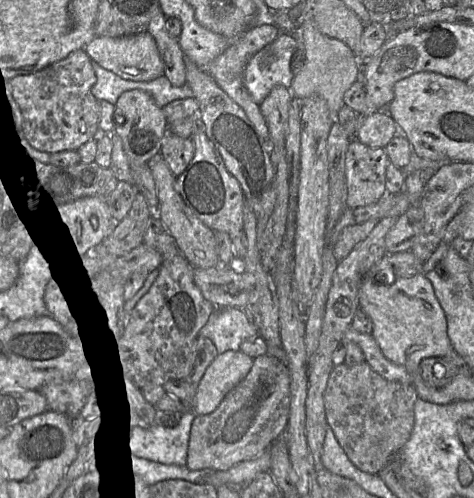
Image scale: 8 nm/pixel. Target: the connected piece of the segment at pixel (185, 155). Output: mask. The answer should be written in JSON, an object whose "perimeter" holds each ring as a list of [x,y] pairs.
{"perimeter":[[[173,133],[165,135],[160,155],[167,163],[172,174],[177,177],[187,168],[195,155],[191,138],[182,138]]]}

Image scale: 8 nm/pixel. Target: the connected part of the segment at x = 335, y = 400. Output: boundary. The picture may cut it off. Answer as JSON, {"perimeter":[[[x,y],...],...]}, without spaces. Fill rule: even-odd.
{"perimeter":[[[363,361],[355,365],[347,365],[346,363],[342,363],[334,366],[330,374],[324,394],[327,424],[328,427],[330,427],[333,430],[337,441],[347,454],[348,458],[358,469],[369,474],[379,475],[380,470],[391,460],[394,460],[397,454],[401,452],[401,449],[404,446],[404,444],[410,438],[414,426],[414,404],[417,399],[418,393],[412,384],[405,384],[397,381],[387,380],[383,378],[381,375],[379,375],[377,372],[375,372],[366,361]]]}

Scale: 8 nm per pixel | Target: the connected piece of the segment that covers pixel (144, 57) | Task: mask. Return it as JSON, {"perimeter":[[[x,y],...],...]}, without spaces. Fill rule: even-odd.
{"perimeter":[[[148,32],[124,37],[94,37],[84,48],[92,61],[125,80],[147,82],[164,75],[164,64],[155,39]]]}

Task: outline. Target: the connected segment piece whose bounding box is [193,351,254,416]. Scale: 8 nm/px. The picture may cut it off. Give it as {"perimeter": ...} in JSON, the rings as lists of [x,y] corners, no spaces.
{"perimeter":[[[240,351],[218,354],[199,382],[193,412],[205,416],[214,412],[224,397],[252,368],[254,359]]]}

